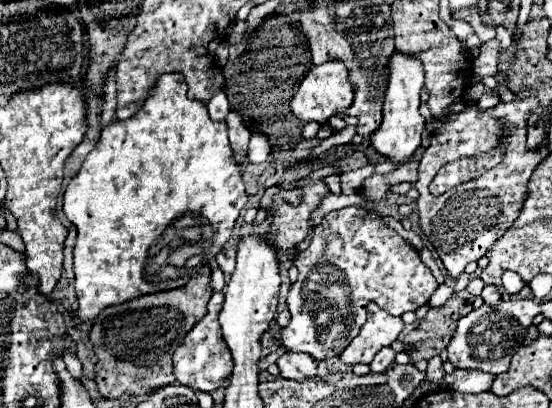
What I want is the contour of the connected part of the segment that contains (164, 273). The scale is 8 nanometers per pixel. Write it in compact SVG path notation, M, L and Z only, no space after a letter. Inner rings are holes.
M164 73L164 77L160 75L152 87L148 99L144 101L142 109L136 111L136 115L132 115L130 119L124 119L124 121L120 121L120 119L112 121L110 125L106 125L102 129L96 147L88 153L80 171L70 179L70 183L64 191L64 215L78 229L78 237L76 237L76 245L74 245L74 273L76 273L74 289L76 289L76 297L78 297L80 319L92 321L96 317L96 313L100 313L100 309L104 309L108 305L124 303L124 301L130 301L130 299L146 295L146 293L182 287L194 275L196 267L208 263L224 249L226 241L232 235L232 227L240 215L240 209L244 205L246 205L246 191L244 191L244 181L242 181L242 165L234 161L234 151L228 141L226 121L212 121L208 115L208 109L202 101L188 99L186 81L184 81L182 73ZM160 253L166 255L166 263L162 267L160 267Z

